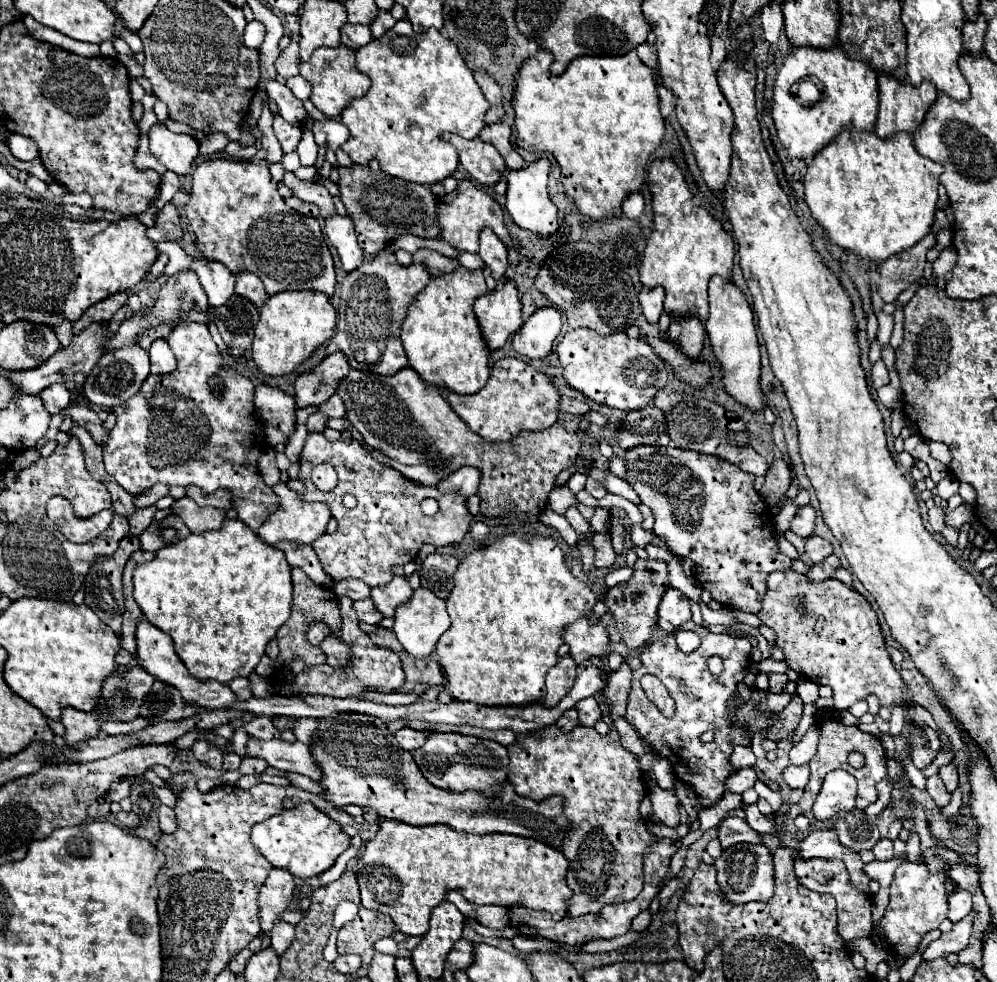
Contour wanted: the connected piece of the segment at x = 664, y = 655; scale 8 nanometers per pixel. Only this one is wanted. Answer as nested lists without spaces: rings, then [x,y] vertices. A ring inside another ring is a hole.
[[[692,620],[686,622],[686,624],[682,624],[680,630],[694,630],[694,632],[702,638],[700,648],[698,648],[696,652],[690,652],[690,654],[680,652],[678,646],[676,646],[674,634],[668,634],[668,636],[664,636],[664,638],[652,642],[652,644],[648,644],[648,646],[640,652],[640,660],[642,660],[640,668],[634,670],[634,678],[632,678],[632,686],[630,686],[630,694],[628,694],[628,710],[626,710],[626,716],[624,716],[624,718],[626,718],[628,724],[638,732],[638,736],[652,748],[652,752],[656,752],[660,758],[666,758],[666,760],[674,766],[672,770],[674,770],[676,778],[682,780],[682,782],[686,782],[686,784],[696,792],[696,796],[700,798],[700,800],[698,800],[700,806],[702,806],[702,808],[708,808],[708,806],[714,806],[714,804],[722,798],[722,794],[726,792],[726,780],[728,780],[728,776],[732,776],[732,774],[736,772],[736,768],[730,764],[732,748],[734,748],[736,744],[750,746],[750,736],[752,736],[750,730],[746,728],[744,722],[734,724],[732,714],[728,714],[728,708],[726,708],[726,706],[728,706],[730,700],[736,698],[736,686],[744,680],[744,676],[746,676],[748,670],[750,670],[750,650],[752,650],[752,646],[750,646],[750,642],[748,642],[746,638],[732,638],[732,636],[728,636],[728,634],[712,634],[712,632],[708,632],[704,626],[700,626],[700,624],[692,622]],[[710,656],[720,656],[720,658],[722,658],[724,670],[722,670],[718,676],[710,674],[710,670],[708,670],[706,660],[708,660]],[[644,674],[656,676],[656,678],[658,678],[660,682],[664,682],[664,686],[668,688],[670,696],[672,696],[674,702],[676,702],[676,714],[674,714],[672,718],[664,718],[664,716],[660,714],[660,710],[656,708],[656,704],[646,698],[646,694],[644,694],[644,690],[642,690],[642,686],[640,686],[640,678],[642,678]],[[706,730],[712,730],[712,732],[716,734],[716,738],[714,738],[712,744],[704,744],[704,742],[700,740],[700,734],[706,732]]]

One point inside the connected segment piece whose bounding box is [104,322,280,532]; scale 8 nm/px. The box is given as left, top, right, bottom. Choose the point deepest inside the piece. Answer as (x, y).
(174, 431)

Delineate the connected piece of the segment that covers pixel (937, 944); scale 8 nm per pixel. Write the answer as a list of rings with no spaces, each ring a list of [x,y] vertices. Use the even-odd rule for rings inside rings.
[[[970,912],[964,920],[954,924],[954,928],[950,932],[946,932],[938,940],[930,942],[922,950],[922,958],[926,962],[930,962],[930,960],[936,960],[936,958],[944,958],[944,956],[948,956],[952,952],[964,950],[968,946],[968,940],[970,940],[970,926],[972,926],[974,916],[976,916],[976,912]]]

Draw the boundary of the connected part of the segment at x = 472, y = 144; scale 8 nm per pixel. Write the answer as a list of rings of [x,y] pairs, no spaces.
[[[444,134],[442,138],[456,146],[462,168],[476,182],[484,186],[494,186],[502,178],[506,164],[504,164],[504,158],[498,154],[498,150],[492,144],[482,142],[480,138],[466,140],[458,134]]]

